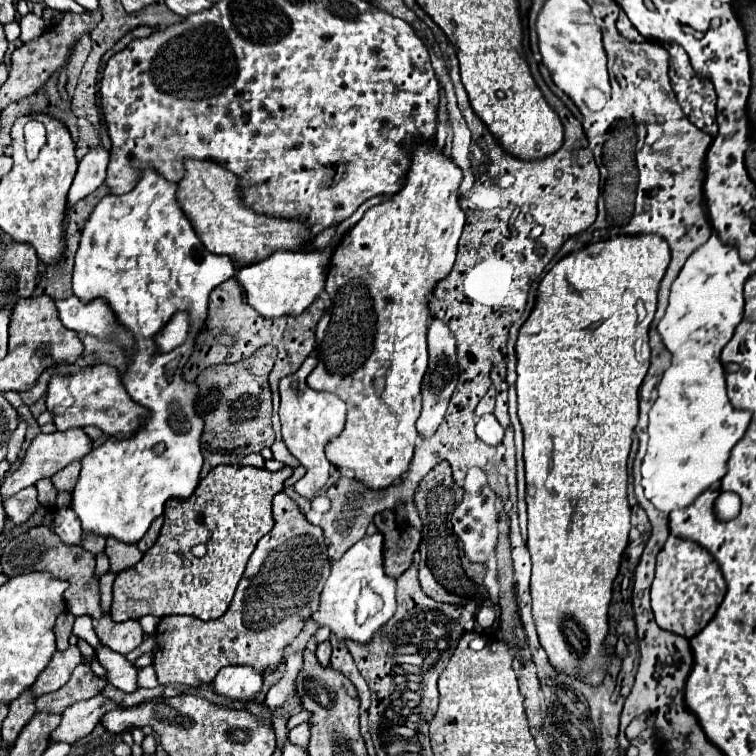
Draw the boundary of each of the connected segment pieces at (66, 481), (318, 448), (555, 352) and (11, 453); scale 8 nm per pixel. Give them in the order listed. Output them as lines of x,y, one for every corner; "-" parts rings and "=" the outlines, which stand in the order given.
73,462
69,464
69,468
63,468
61,472
57,472
57,476
53,476
53,484
55,488
61,492
61,490
67,490
71,492
75,482
77,482
77,476
79,476
79,470
81,470
81,464
79,462
=
309,356
295,374
285,376
279,382
279,394
281,394
279,418
281,418
281,428
283,428
281,430
283,442
285,442
287,450
307,470
307,474
295,482
295,492
309,500
315,498
315,494
325,486
325,482
329,480
329,474
331,474
331,464
327,462
323,448
329,440
339,436
345,426
345,402
331,392
317,392
307,386
305,380
315,366
317,366
317,358
=
655,234
645,236
619,236
605,242
589,244
577,252
567,254
559,260
547,276
541,280
537,290
537,304
527,318
527,322
519,330
517,338
517,398
519,398
519,420
523,426
525,436
525,472
527,472
527,514
529,514
529,552
533,560
533,574
531,574
531,596
533,596
533,620
537,626
539,642
545,648
549,662
567,674
575,674
585,678
589,684
599,684
605,676
605,662
609,660
603,650
603,638
607,636
607,608
611,602
611,586
619,572
621,554
627,546
627,534
631,528
629,522
629,504
627,504
627,456
631,450
631,436
633,428
639,420
639,386
649,368
649,324
655,316
657,308
657,290
659,282
669,266
669,246
663,238
=
21,418
21,420
19,420
19,426
15,428
15,432
11,434
11,440
9,440
9,444
7,444
7,460
9,460
9,462
15,462
17,452
19,452
19,448
21,448
21,444
23,444
25,432
27,432
27,422

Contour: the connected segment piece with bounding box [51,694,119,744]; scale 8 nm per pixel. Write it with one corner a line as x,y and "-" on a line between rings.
97,694
89,700
81,700
73,706
69,706
61,716
61,724
57,730
53,730
51,734
51,742
67,742
73,744
75,740
87,736
97,722
113,708
119,708
119,704
103,694

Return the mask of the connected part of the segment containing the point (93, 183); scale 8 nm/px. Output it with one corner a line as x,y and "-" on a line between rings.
103,146
93,148
89,154
85,154
79,160
79,170
77,170
73,186
69,190
69,206
79,202
81,198
89,196
105,182
107,164
109,164
109,152

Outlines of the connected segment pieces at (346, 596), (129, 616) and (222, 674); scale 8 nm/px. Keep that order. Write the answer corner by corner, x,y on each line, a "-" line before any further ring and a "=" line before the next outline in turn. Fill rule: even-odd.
377,532
373,536
365,536
361,538
357,544
353,544
353,548
349,548
349,552
343,554
341,560
337,560
331,566
331,576
325,582
325,588
321,592
321,606
319,610
311,616
319,626
327,626
331,630
333,636
337,636
337,640
347,642
359,642
359,644
367,644
375,632
393,616
395,612
395,580
389,578
383,572
383,536
-
361,580
367,580
367,584
371,586
373,592
379,592
379,596
383,598
385,606
381,612
377,612
375,616
367,618
361,626
355,624
355,604
357,604
357,592
359,592
359,584
=
217,466
199,482
191,498
169,500
163,512
165,522
161,528
161,536
157,538
157,544
153,544
153,548
149,548
149,552
145,552
135,566
117,574
117,580
113,582
111,618
115,622
125,622
125,620
137,620
145,614
153,614
157,618
169,614
189,614
201,620
215,620
223,616
233,598
237,582
243,576
247,560
255,550
255,544
259,542
261,536
269,532
269,528
273,528
271,500
277,492
283,490
283,482
291,474
293,468
269,472
253,466
241,466
241,468
-
195,544
207,546
205,556
197,558
191,554
191,548
=
227,666
221,668
213,680
213,690
221,698
231,702
249,702
261,692
263,676
253,672
249,666

